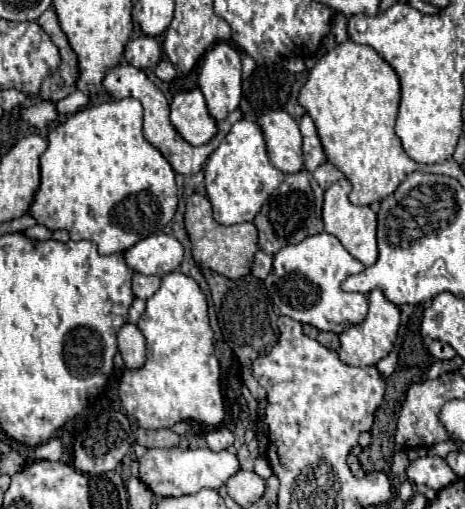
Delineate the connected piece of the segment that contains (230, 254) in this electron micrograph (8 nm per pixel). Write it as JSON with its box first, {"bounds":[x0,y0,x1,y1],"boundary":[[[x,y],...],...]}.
{"bounds":[185,195,257,279],"boundary":[[[191,195],[187,199],[185,211],[185,229],[193,245],[193,259],[201,269],[211,269],[229,279],[241,279],[251,271],[251,261],[257,251],[257,227],[253,223],[239,225],[219,225],[213,219],[211,201],[205,195]]]}

